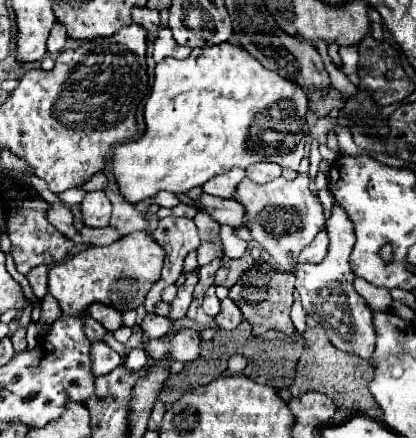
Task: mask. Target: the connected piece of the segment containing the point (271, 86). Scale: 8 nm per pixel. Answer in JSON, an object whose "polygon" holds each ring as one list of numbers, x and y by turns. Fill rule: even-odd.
{"polygon":[[223,42,219,46,195,48,185,60,165,58,155,66,153,90,145,104,145,136,115,148,115,180,119,182,121,194,129,202,139,202,143,198,155,196,159,190,185,194,233,166,247,168,261,160,297,170,307,140,307,110,309,100,299,84,267,70,241,46],[261,122,283,122,285,126,279,124,279,128,261,128]]}

